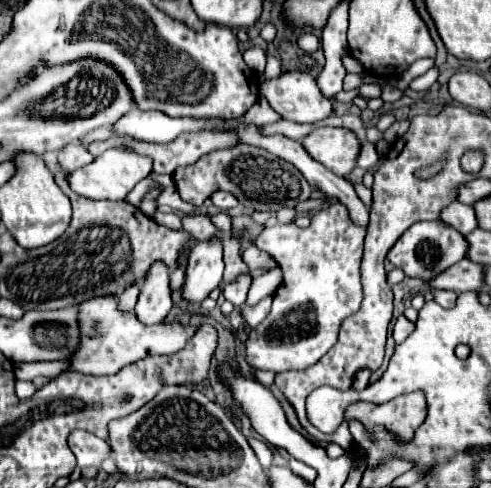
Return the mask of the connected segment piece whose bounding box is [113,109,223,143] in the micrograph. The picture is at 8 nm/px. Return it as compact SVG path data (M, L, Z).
M131 109L119 123L113 125L115 135L131 135L135 139L151 143L167 143L183 131L201 131L205 127L215 127L223 123L221 119L173 119L163 111L141 111Z

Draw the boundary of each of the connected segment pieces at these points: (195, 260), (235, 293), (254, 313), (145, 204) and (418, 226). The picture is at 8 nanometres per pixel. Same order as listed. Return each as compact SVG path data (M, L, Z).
M197 243L191 251L191 257L189 257L181 297L187 303L201 305L209 297L209 293L221 283L221 277L223 277L223 251L219 251L219 243Z
M239 279L239 283L229 283L223 289L223 297L225 301L233 303L233 307L241 307L247 299L247 291L249 291L251 279Z
M265 297L255 307L243 307L241 316L248 327L257 327L269 315L269 309L271 309L271 297Z
M157 187L157 189L153 189L151 193L147 193L145 199L141 201L139 209L141 209L141 211L147 211L147 215L153 215L155 209L157 209L157 207L155 207L155 197L157 197L161 191L163 191L163 187Z
M421 221L411 225L401 239L395 243L395 247L391 247L391 251L387 253L387 259L405 271L407 277L419 277L423 281L431 281L435 279L439 273L443 273L445 269L449 269L451 265L455 265L457 261L465 259L469 251L469 243L465 239L463 233L459 233L457 229L453 229L451 225L443 223L443 221Z

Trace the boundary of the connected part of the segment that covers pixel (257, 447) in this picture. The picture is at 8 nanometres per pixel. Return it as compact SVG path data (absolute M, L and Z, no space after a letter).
M247 438L247 441L255 451L263 467L269 468L274 460L274 449L268 446L263 440Z

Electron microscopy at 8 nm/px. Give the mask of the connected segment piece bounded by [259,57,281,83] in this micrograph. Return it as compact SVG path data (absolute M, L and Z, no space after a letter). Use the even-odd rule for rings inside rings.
M267 57L267 67L265 67L265 71L261 73L259 81L263 83L263 81L267 81L267 79L275 79L275 77L279 77L279 73L281 73L281 63L279 63L275 57Z

